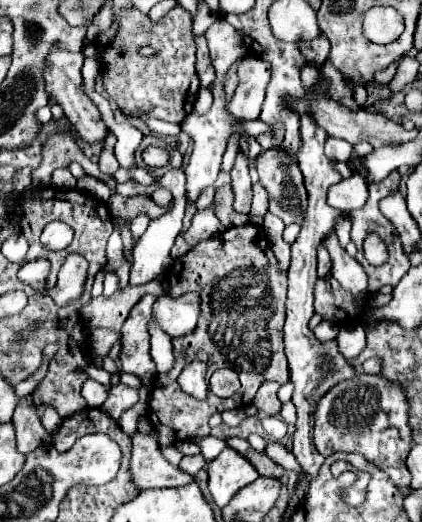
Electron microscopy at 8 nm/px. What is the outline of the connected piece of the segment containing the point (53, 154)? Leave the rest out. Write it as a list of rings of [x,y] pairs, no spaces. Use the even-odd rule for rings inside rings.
[[[57,131],[47,141],[47,145],[43,149],[43,161],[41,161],[41,165],[37,169],[33,169],[33,183],[35,183],[35,187],[49,187],[51,173],[55,169],[59,169],[59,167],[69,167],[75,161],[85,169],[87,175],[93,175],[93,177],[101,179],[115,193],[117,181],[111,179],[111,177],[107,177],[107,175],[103,175],[99,171],[99,165],[93,163],[93,161],[89,161],[83,155],[83,151],[77,147],[77,143],[75,143],[75,139],[71,137],[69,131]]]

